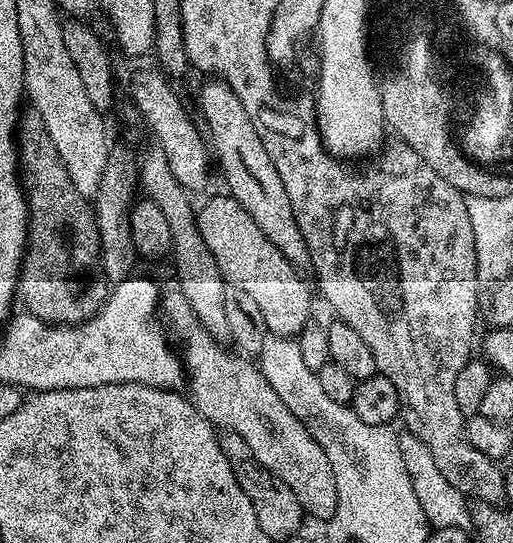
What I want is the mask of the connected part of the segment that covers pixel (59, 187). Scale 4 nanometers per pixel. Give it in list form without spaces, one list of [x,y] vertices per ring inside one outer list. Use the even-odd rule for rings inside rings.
[[[27,109],[19,116],[17,124],[17,150],[19,153],[19,173],[23,185],[23,193],[27,196],[27,246],[23,248],[23,266],[19,269],[19,290],[18,298],[23,299],[26,314],[37,317],[43,323],[54,323],[57,327],[65,327],[76,323],[84,323],[86,319],[92,319],[107,302],[109,294],[109,283],[98,270],[87,271],[87,263],[92,265],[99,262],[99,227],[95,223],[95,213],[88,196],[82,195],[77,189],[73,189],[73,181],[69,178],[69,169],[61,161],[57,153],[57,148],[53,146],[52,139],[49,138],[49,129],[45,129],[45,121],[41,121],[41,113],[34,109]]]

